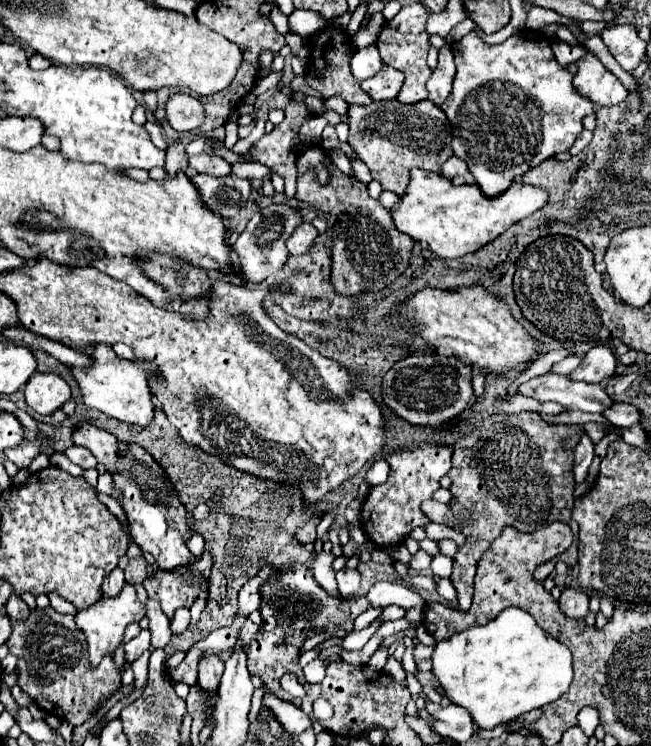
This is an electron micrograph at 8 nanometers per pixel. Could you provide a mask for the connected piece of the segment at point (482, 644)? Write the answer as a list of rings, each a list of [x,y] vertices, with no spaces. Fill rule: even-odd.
[[[510,606],[486,626],[472,626],[436,644],[432,672],[448,698],[466,708],[480,728],[494,728],[558,700],[572,682],[572,654],[522,608]]]

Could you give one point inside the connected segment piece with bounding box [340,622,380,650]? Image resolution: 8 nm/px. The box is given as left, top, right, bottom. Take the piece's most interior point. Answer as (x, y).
(355, 640)

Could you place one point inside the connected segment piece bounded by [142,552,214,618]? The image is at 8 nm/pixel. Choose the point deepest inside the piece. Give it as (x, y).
(179, 588)

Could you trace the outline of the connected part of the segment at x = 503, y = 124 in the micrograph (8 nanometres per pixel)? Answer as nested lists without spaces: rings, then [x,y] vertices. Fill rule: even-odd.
[[[472,30],[462,40],[452,44],[452,54],[456,60],[454,88],[442,104],[442,110],[452,124],[452,150],[456,156],[468,162],[476,184],[488,196],[504,192],[514,178],[520,178],[526,170],[538,166],[546,158],[552,158],[558,152],[566,152],[582,132],[584,116],[594,112],[594,102],[576,92],[572,84],[574,76],[566,66],[558,64],[550,48],[550,40],[540,32],[524,30],[512,34],[502,44],[490,46]],[[496,84],[504,84],[508,88],[500,90],[496,98],[484,98],[484,92],[496,94],[492,92]]]

